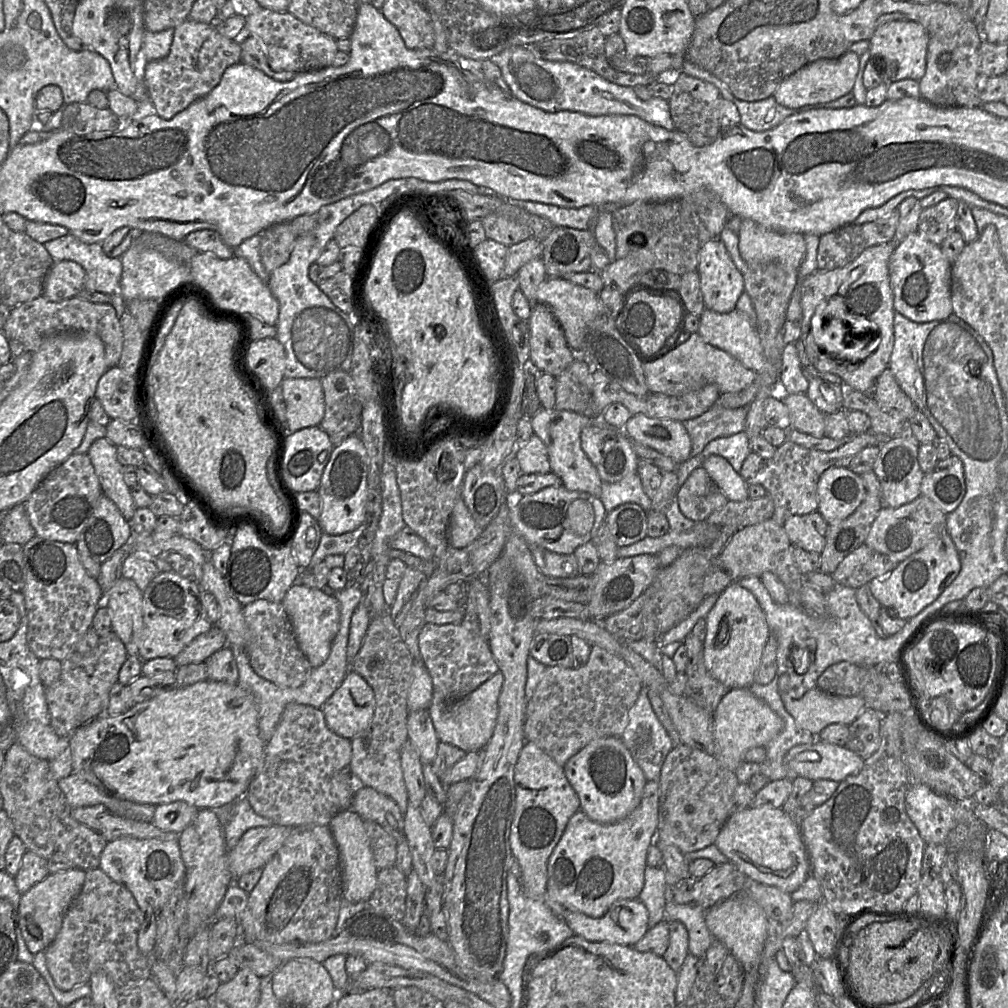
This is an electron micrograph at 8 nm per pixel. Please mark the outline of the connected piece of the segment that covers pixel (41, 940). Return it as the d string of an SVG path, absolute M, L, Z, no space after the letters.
M78 868L50 873L21 895L16 909L17 928L21 931L26 946L32 954L45 951L55 940L66 912L82 890L85 873L86 871Z

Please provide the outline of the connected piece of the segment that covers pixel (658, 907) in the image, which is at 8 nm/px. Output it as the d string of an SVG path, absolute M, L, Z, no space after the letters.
M648 866L645 868L644 887L639 895L649 912L649 928L665 920L667 890L666 869Z

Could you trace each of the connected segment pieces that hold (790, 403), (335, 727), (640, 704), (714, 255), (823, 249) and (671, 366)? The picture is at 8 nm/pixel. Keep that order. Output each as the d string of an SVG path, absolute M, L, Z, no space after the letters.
M776 383L775 389L772 391L771 396L774 398L781 398L783 403L786 405L791 421L791 428L816 438L824 437L825 414L816 408L816 406L810 401L807 395L803 393L783 394L782 397L780 397L780 391L781 389L779 388L778 383Z
M348 671L320 710L332 732L351 740L369 725L374 708L372 688L360 674Z
M645 687L641 689L636 702L629 710L629 722L621 739L642 769L647 781L659 781L664 760L674 748L674 744L662 723L657 718L648 697L648 689Z
M719 238L702 247L697 271L705 309L723 314L735 310L744 291L744 278Z
M898 208L889 216L862 225L855 223L820 236L817 270L841 268L860 256L866 249L890 242L895 234L900 213Z
M692 333L685 343L664 357L653 362L642 362L649 391L667 396L682 395L709 383L716 384L720 394L738 392L750 385L756 377L755 371L743 366L724 350L708 344L698 333Z

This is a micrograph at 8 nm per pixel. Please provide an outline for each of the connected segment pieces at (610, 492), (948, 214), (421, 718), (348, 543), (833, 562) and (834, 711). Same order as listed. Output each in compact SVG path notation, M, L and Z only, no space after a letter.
M638 472L619 482L603 482L600 500L607 513L627 503L635 503L645 511L652 510L651 499L643 490Z
M949 196L934 206L922 209L917 231L929 242L940 246L946 236L956 229L957 205L958 201Z
M428 709L409 712L408 740L417 750L423 764L432 763L440 742Z
M350 531L339 535L323 533L318 548L312 556L307 568L324 561L329 569L344 566L344 554L357 546L359 531Z
M867 492L864 500L850 516L829 523L826 544L820 553L819 571L832 575L847 555L864 544L883 506L880 496Z
M818 687L784 705L796 723L815 736L830 724L851 724L865 708L861 696L836 696Z

